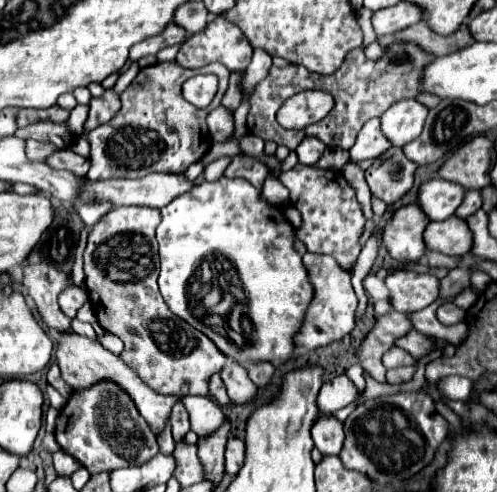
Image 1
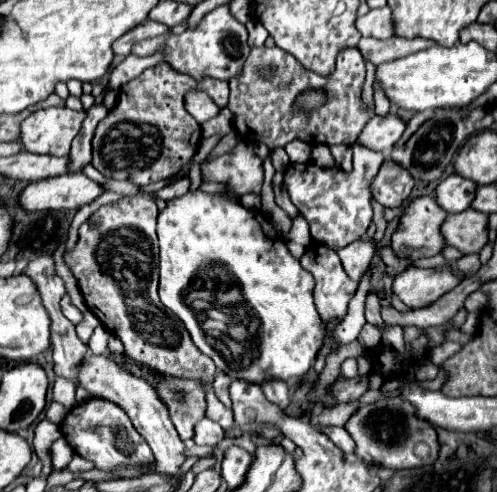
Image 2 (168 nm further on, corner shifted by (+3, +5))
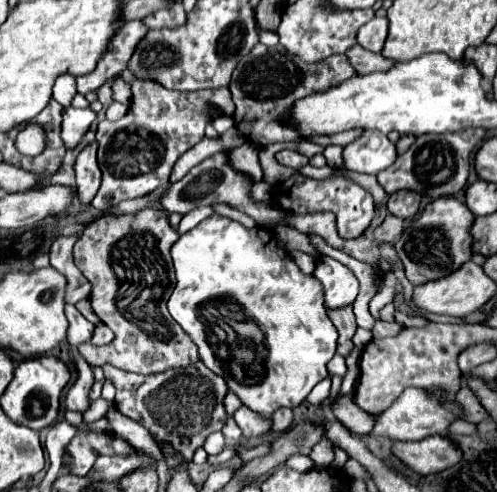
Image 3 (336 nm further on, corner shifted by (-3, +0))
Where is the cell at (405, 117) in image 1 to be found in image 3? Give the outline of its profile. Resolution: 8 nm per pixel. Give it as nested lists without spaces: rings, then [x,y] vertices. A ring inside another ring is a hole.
[[[364,131],[354,143],[346,145],[344,167],[358,173],[376,175],[378,171],[390,167],[396,157],[396,143],[382,137],[382,133]]]

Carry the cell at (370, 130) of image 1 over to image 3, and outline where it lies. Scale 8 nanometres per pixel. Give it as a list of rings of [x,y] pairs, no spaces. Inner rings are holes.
[[[292,175],[288,181],[284,181],[276,191],[274,191],[274,201],[286,211],[294,213],[316,213],[316,211],[332,211],[338,219],[338,235],[342,239],[356,239],[360,237],[372,223],[374,219],[374,201],[372,193],[366,191],[351,179],[342,175],[342,187],[338,187],[336,180],[329,177],[323,180],[308,179],[300,175]]]

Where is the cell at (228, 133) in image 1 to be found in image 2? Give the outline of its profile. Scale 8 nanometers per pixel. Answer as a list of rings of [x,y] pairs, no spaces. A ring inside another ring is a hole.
[[[190,90],[186,96],[184,96],[184,104],[186,104],[186,110],[188,114],[198,122],[198,124],[204,124],[206,120],[210,120],[214,114],[212,114],[212,98],[202,92],[202,90]]]

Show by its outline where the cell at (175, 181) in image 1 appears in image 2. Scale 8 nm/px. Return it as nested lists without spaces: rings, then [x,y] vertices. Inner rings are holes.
[[[62,174],[40,182],[30,182],[18,196],[24,210],[78,210],[104,190],[84,174]]]

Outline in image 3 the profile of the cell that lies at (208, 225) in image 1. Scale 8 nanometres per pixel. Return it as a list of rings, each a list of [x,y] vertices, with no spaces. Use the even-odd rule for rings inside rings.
[[[218,213],[210,215],[208,219],[204,219],[202,223],[198,223],[194,229],[190,229],[188,233],[184,233],[174,245],[172,245],[172,261],[174,261],[174,269],[176,269],[176,287],[168,299],[168,311],[174,317],[174,321],[180,323],[180,327],[190,335],[190,339],[198,345],[200,351],[200,359],[208,365],[208,369],[212,369],[214,373],[218,373],[220,377],[224,377],[226,385],[230,391],[234,391],[240,401],[244,405],[248,405],[252,411],[260,413],[262,417],[272,417],[272,413],[278,407],[296,407],[300,405],[308,393],[312,391],[312,387],[322,381],[324,377],[328,377],[326,371],[326,363],[334,357],[336,351],[336,339],[338,333],[332,325],[332,321],[328,319],[326,307],[324,307],[324,293],[322,293],[322,283],[314,277],[314,275],[306,275],[298,269],[298,265],[292,261],[292,257],[284,257],[284,251],[278,247],[276,241],[268,241],[262,239],[262,229],[254,227],[254,229],[246,229],[242,223],[232,221],[228,217],[222,217]],[[240,339],[250,339],[250,349],[242,347]]]

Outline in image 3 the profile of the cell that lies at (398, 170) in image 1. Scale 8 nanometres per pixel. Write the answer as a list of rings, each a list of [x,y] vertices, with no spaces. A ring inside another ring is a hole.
[[[406,189],[394,191],[388,197],[388,211],[400,219],[414,217],[420,207],[420,201],[416,201],[416,199],[418,199],[418,193],[414,193],[414,191],[406,191]]]

